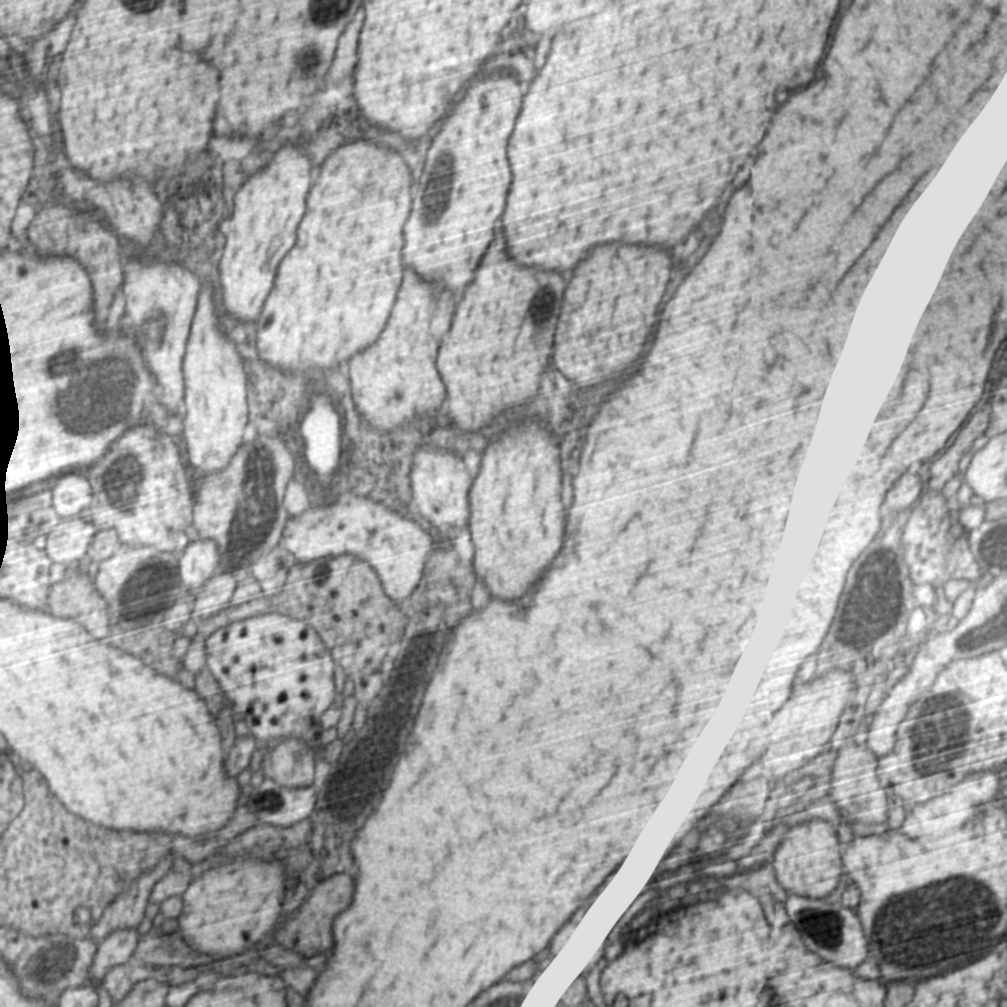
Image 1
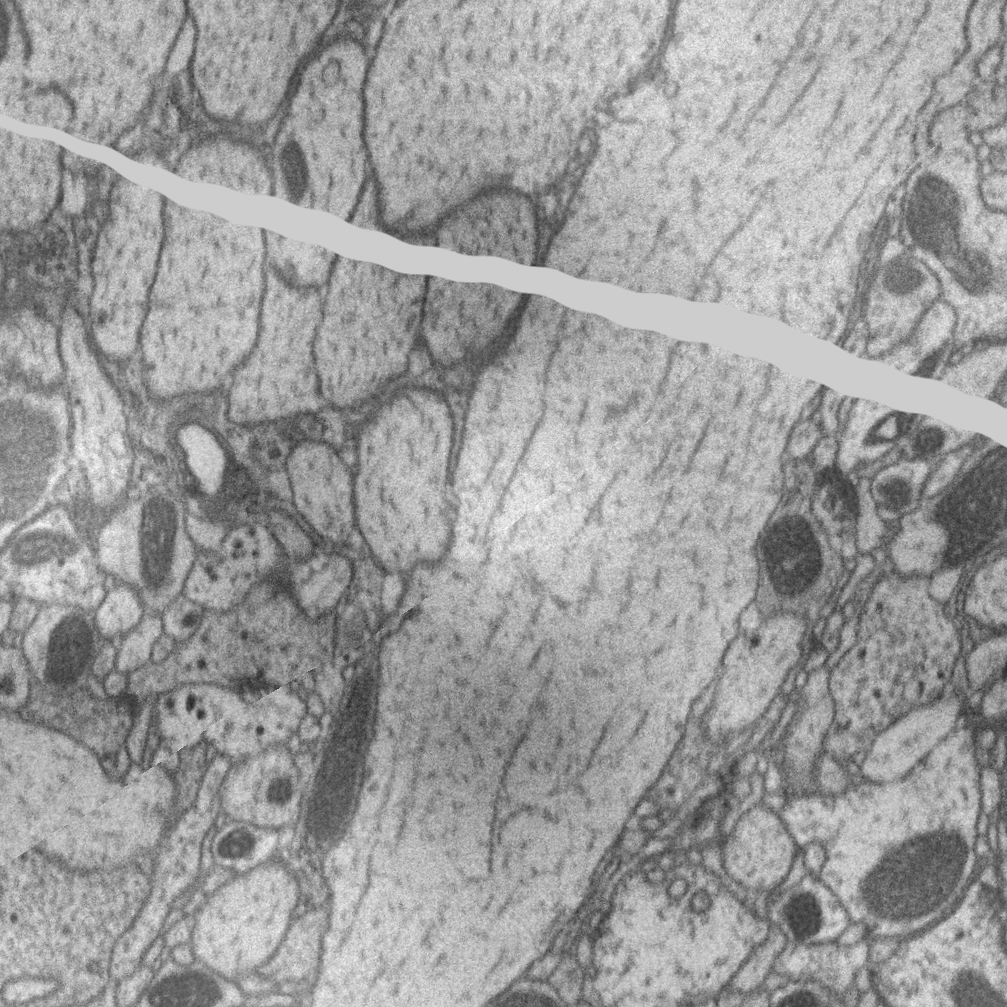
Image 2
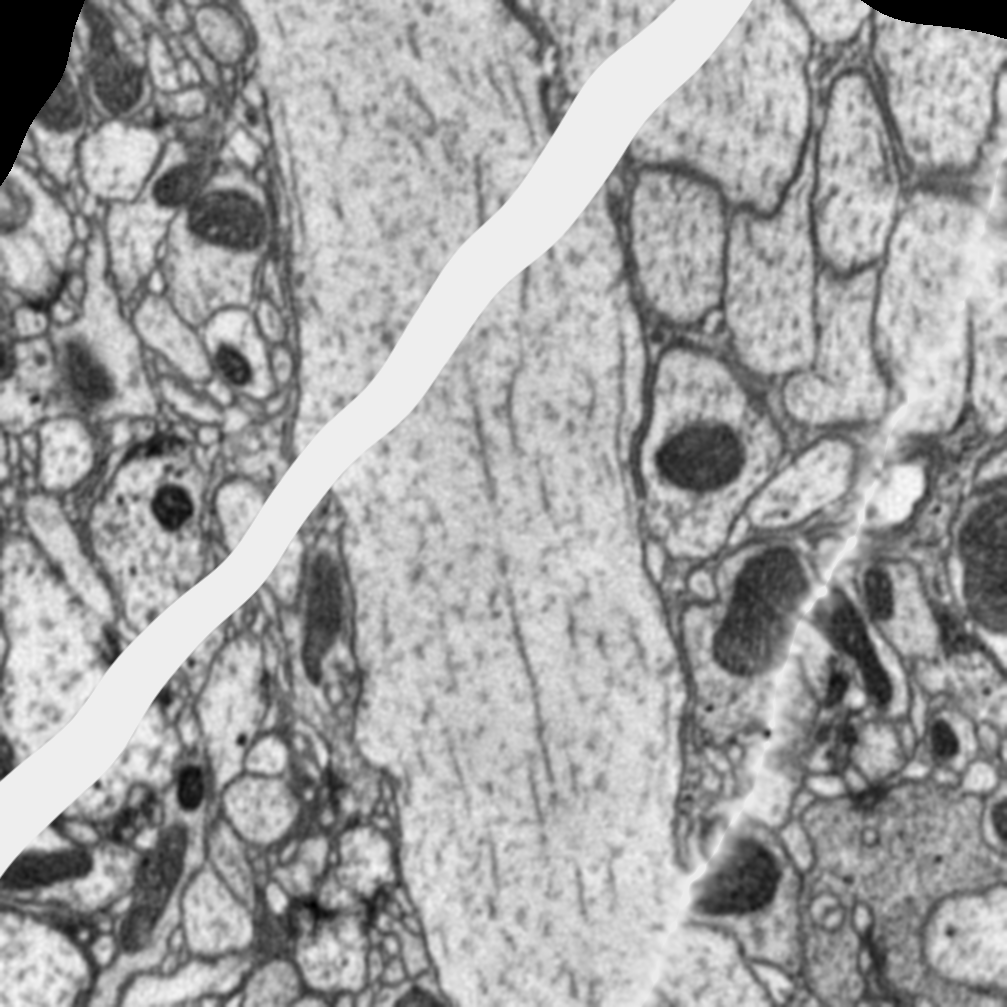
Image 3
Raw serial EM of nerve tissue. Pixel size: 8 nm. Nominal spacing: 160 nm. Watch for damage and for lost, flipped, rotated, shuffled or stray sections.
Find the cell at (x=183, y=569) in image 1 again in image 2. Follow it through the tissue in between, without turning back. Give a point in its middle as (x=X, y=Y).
(x=121, y=613)

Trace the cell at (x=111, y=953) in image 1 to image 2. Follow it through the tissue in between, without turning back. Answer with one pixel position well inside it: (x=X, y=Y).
(x=129, y=992)

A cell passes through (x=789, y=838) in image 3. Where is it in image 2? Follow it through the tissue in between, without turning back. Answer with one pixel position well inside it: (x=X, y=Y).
(x=177, y=866)

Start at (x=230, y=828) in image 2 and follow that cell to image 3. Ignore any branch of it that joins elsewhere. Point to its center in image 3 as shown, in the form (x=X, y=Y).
(x=779, y=984)

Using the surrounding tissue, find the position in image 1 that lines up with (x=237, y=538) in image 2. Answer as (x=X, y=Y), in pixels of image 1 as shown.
(x=335, y=485)

